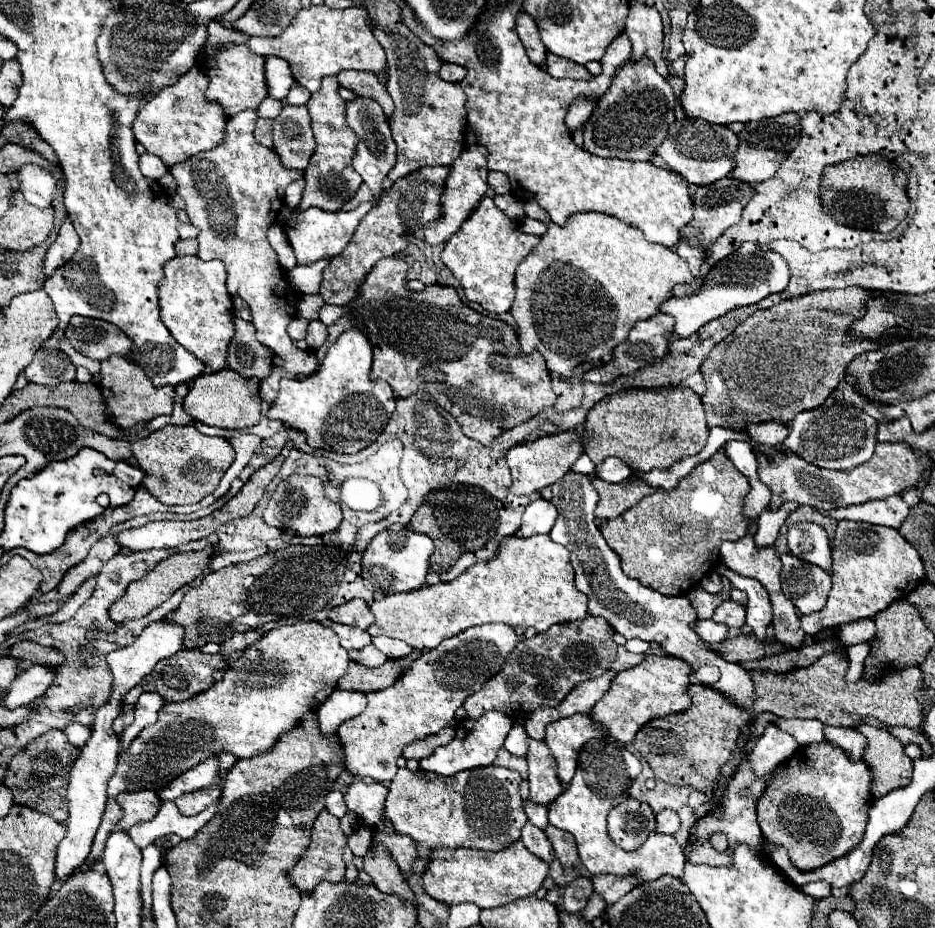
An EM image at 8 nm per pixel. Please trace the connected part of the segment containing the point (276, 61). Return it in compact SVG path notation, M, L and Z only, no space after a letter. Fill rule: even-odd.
M265 57L265 76L268 95L274 99L284 99L294 83L288 63L279 57Z

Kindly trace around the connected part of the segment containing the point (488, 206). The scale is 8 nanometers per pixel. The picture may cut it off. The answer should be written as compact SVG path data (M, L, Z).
M484 197L460 231L448 239L448 245L444 245L442 263L456 279L460 279L470 301L480 303L490 313L506 313L514 301L514 271L538 241L540 237L526 235L518 221L506 217L490 197Z

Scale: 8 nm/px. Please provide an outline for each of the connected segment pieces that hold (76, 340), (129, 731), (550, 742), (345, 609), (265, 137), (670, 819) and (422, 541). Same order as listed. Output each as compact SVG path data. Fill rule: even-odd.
M72 317L64 335L78 353L96 361L104 361L110 355L124 357L132 347L132 341L120 329L88 317Z
M142 693L138 703L134 705L134 723L128 725L122 735L120 735L120 745L122 749L128 749L128 745L132 743L132 739L146 727L152 725L158 719L158 711L162 709L164 699L158 693Z
M588 715L562 717L546 725L546 745L558 761L558 777L568 785L576 773L576 755L590 739L602 739L608 733Z
M352 599L348 603L334 607L334 609L330 609L328 617L330 617L330 621L344 623L344 625L358 625L360 629L366 629L374 621L374 615L368 609L364 599Z
M258 119L256 121L256 131L254 137L260 145L264 147L272 147L272 119Z
M664 809L656 815L656 833L666 833L666 835L674 835L680 829L680 819L676 815L676 811L672 809Z
M394 523L380 531L366 547L362 555L362 579L364 585L370 591L382 591L382 593L400 593L400 591L412 591L426 583L428 573L428 559L434 551L434 543L428 535L416 533L406 525Z

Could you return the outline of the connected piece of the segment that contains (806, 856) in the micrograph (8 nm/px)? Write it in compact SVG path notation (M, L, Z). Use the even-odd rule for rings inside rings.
M828 741L798 747L796 753L790 759L786 759L782 767L776 769L764 795L760 797L760 801L756 805L758 823L764 833L764 839L786 847L792 863L800 871L818 869L818 867L834 861L836 857L846 855L864 837L868 811L870 811L870 805L874 803L874 797L870 793L870 781L872 781L870 769L864 761L854 761L854 759L846 757L846 753L842 753L842 749L830 745Z

